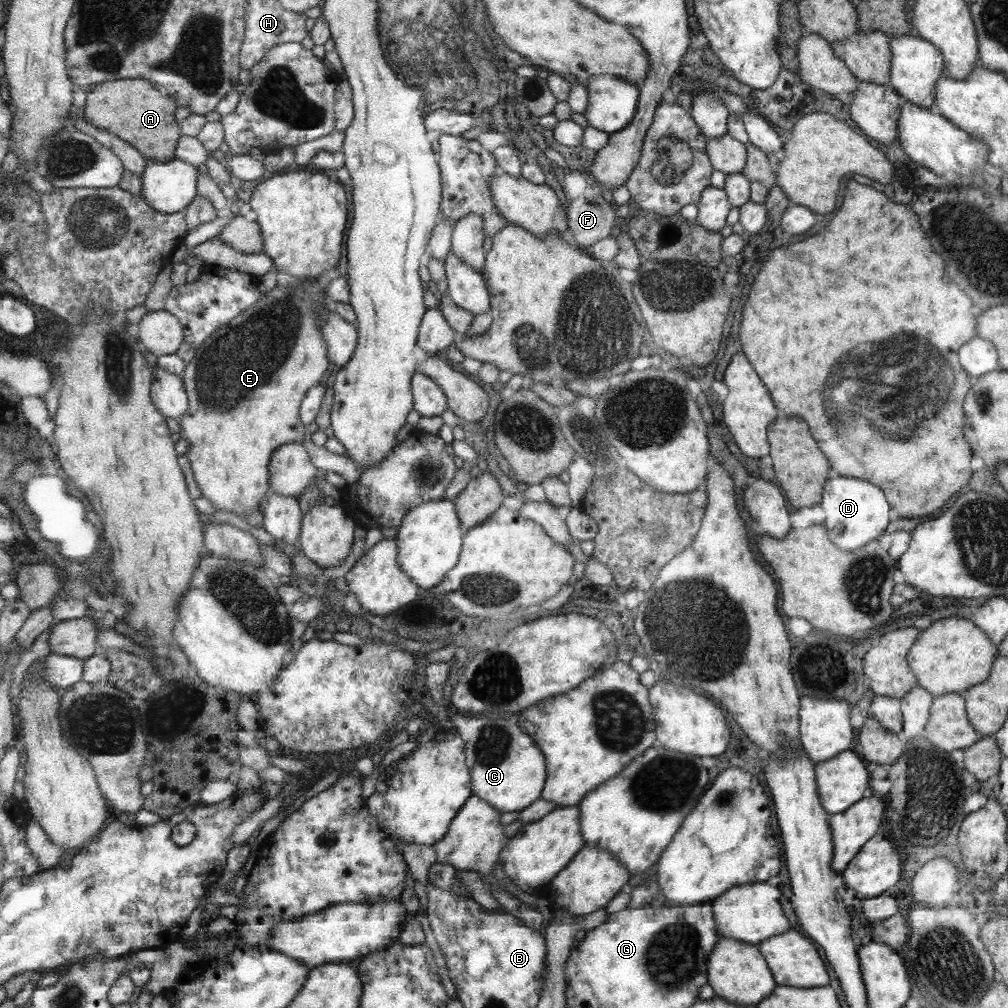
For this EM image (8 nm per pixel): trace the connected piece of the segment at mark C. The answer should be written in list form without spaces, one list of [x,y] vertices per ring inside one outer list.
[[[460,715],[449,717],[450,726],[464,741],[464,762],[472,772],[472,794],[483,799],[500,813],[521,811],[533,800],[540,799],[541,788],[547,781],[547,763],[544,753],[529,734],[507,720],[468,718]]]

